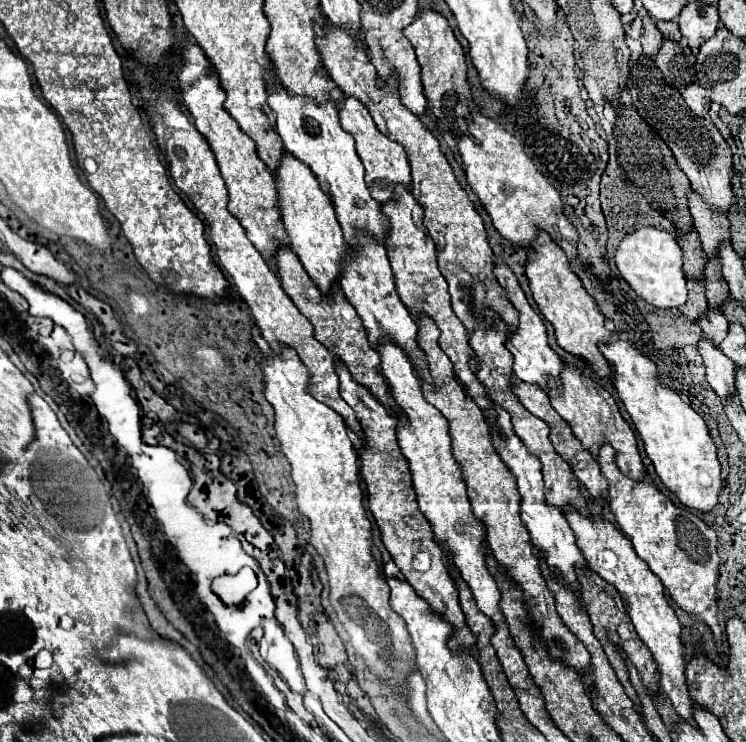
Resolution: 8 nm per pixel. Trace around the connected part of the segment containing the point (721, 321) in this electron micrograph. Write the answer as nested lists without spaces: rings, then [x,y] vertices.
[[[708,309],[704,317],[698,319],[700,327],[704,331],[706,339],[712,339],[714,345],[718,345],[728,331],[728,319],[724,317],[724,313],[720,309]]]

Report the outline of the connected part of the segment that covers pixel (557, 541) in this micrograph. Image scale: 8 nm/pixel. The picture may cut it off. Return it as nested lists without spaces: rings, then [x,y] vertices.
[[[494,405],[494,409],[498,411],[498,417],[496,417],[494,427],[492,427],[492,443],[498,449],[502,461],[506,463],[506,467],[518,479],[518,491],[522,495],[522,503],[520,503],[520,509],[522,511],[520,513],[522,513],[522,521],[526,523],[528,531],[532,535],[532,543],[544,555],[546,565],[550,567],[550,571],[554,573],[554,577],[558,577],[558,583],[564,585],[564,587],[570,587],[580,597],[580,585],[578,585],[578,579],[576,579],[576,567],[580,567],[580,569],[588,567],[586,565],[586,559],[584,559],[582,551],[576,545],[574,533],[572,533],[568,521],[564,519],[564,513],[560,513],[556,507],[548,507],[546,505],[546,499],[544,499],[544,481],[542,481],[542,469],[540,469],[542,465],[540,465],[540,461],[514,435],[512,423],[510,423],[510,415],[502,407],[498,407],[498,405]]]

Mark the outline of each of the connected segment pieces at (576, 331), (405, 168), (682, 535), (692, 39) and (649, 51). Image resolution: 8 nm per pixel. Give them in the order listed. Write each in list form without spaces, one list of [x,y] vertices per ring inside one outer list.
[[[540,233],[538,239],[532,243],[526,275],[540,313],[546,317],[546,321],[552,323],[556,331],[556,343],[570,355],[586,361],[594,371],[600,371],[600,377],[612,379],[610,363],[598,349],[598,343],[610,341],[610,333],[604,327],[604,315],[596,309],[596,303],[582,287],[582,281],[572,273],[566,253],[546,233]]]
[[[342,99],[342,103],[338,105],[338,115],[340,115],[340,125],[354,137],[356,141],[356,153],[360,157],[360,161],[366,167],[366,185],[370,189],[370,195],[380,203],[388,203],[390,199],[394,199],[394,187],[396,185],[404,185],[410,189],[410,165],[406,159],[404,149],[386,139],[386,135],[382,135],[378,131],[378,127],[374,127],[374,121],[370,119],[370,113],[366,111],[366,107],[362,107],[362,103],[354,101],[354,99]]]
[[[604,445],[598,451],[598,463],[602,475],[608,479],[608,495],[610,495],[610,511],[614,513],[622,533],[630,537],[634,551],[640,559],[646,561],[650,571],[662,581],[664,589],[670,593],[672,601],[690,613],[696,621],[702,621],[710,627],[718,653],[722,651],[720,643],[720,625],[718,625],[718,541],[716,533],[690,509],[674,505],[666,495],[658,491],[654,483],[634,483],[626,479],[614,463],[614,449]]]
[[[690,1],[682,7],[678,15],[678,25],[682,35],[688,39],[690,49],[698,49],[702,41],[710,39],[718,29],[718,9],[716,5],[706,5],[700,1]]]
[[[644,17],[644,19],[642,19],[642,23],[644,23],[644,27],[642,27],[640,43],[642,43],[644,55],[654,57],[654,55],[658,53],[660,43],[662,43],[662,33],[656,29],[656,25],[654,25],[654,19],[652,19],[652,17]]]

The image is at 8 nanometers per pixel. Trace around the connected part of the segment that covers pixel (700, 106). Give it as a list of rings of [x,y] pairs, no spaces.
[[[692,83],[692,85],[686,87],[686,91],[684,91],[684,101],[686,101],[688,107],[690,107],[696,115],[700,115],[700,117],[704,117],[704,115],[708,113],[708,109],[710,109],[710,95],[708,95],[708,91],[706,91],[704,87],[700,87],[698,83]]]

